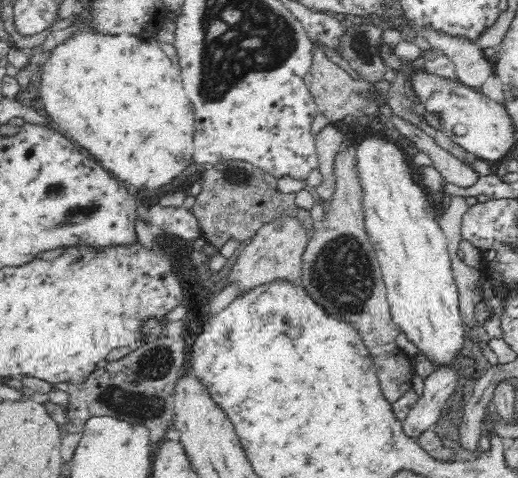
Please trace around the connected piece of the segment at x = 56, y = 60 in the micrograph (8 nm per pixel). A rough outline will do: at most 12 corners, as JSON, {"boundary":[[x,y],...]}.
{"boundary":[[75,31],[42,68],[54,128],[120,183],[190,161],[162,46]]}

